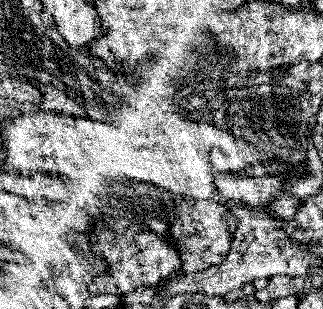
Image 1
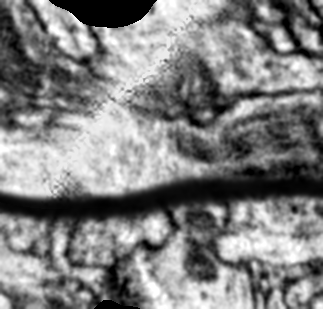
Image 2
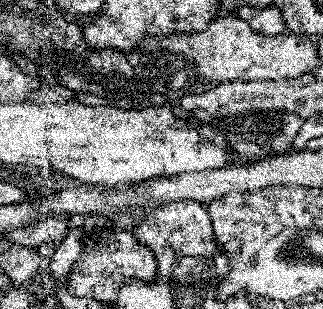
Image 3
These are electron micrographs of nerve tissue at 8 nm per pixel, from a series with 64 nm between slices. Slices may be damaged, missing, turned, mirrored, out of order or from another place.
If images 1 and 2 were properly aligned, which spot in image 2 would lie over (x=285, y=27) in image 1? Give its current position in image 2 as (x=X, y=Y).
(x=284, y=61)

